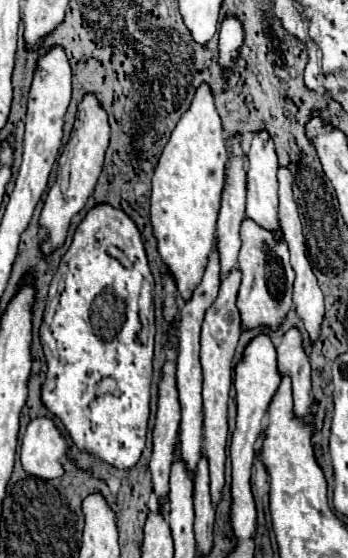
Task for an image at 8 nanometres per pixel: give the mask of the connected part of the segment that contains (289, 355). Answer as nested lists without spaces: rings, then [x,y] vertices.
[[[291,327],[277,347],[279,371],[293,381],[295,415],[303,417],[311,407],[311,363],[303,349],[303,335],[297,327]]]

